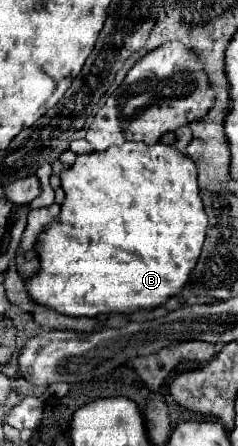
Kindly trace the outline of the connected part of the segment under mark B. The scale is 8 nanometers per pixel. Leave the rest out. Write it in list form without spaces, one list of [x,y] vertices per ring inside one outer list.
[[[123,143],[123,145],[111,145],[107,151],[95,151],[89,155],[79,155],[77,161],[61,173],[61,185],[65,191],[65,201],[61,205],[61,215],[59,221],[47,225],[39,233],[39,259],[41,259],[41,269],[39,273],[27,281],[27,293],[41,305],[53,307],[55,311],[63,315],[85,315],[85,317],[95,317],[99,313],[131,313],[135,309],[153,309],[161,303],[165,303],[171,295],[177,295],[191,269],[197,263],[197,257],[201,253],[201,245],[205,241],[205,229],[207,229],[207,215],[203,211],[203,201],[199,195],[199,183],[197,183],[197,165],[181,153],[173,145],[165,143],[155,143],[155,145],[145,145],[145,143]]]

